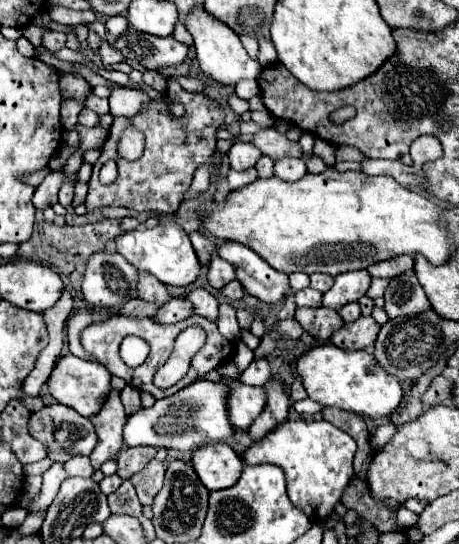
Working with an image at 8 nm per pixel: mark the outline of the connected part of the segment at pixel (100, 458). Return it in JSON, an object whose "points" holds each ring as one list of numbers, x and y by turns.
{"points":[[112,389,106,405,100,409,98,415,92,415,92,423,96,427,100,443,96,445,96,451,92,451,90,461,94,469,100,469,100,465,108,459,116,459,118,451,122,449,122,427,126,425,126,415,122,405,118,403,120,395]]}

